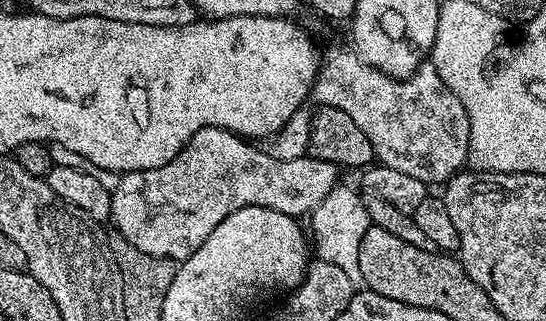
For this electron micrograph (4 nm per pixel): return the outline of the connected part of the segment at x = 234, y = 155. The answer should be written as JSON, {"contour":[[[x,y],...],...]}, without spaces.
{"contour":[[[222,127],[199,129],[195,137],[167,165],[159,169],[146,171],[127,171],[120,176],[117,191],[112,192],[111,219],[117,222],[120,238],[126,243],[135,245],[148,255],[180,261],[191,257],[211,233],[215,233],[215,225],[219,225],[231,213],[244,207],[266,207],[279,213],[287,213],[294,217],[308,216],[323,201],[333,188],[338,186],[339,168],[335,163],[322,159],[306,157],[295,161],[279,161],[271,157],[268,150],[259,148],[250,140],[228,131]]]}

